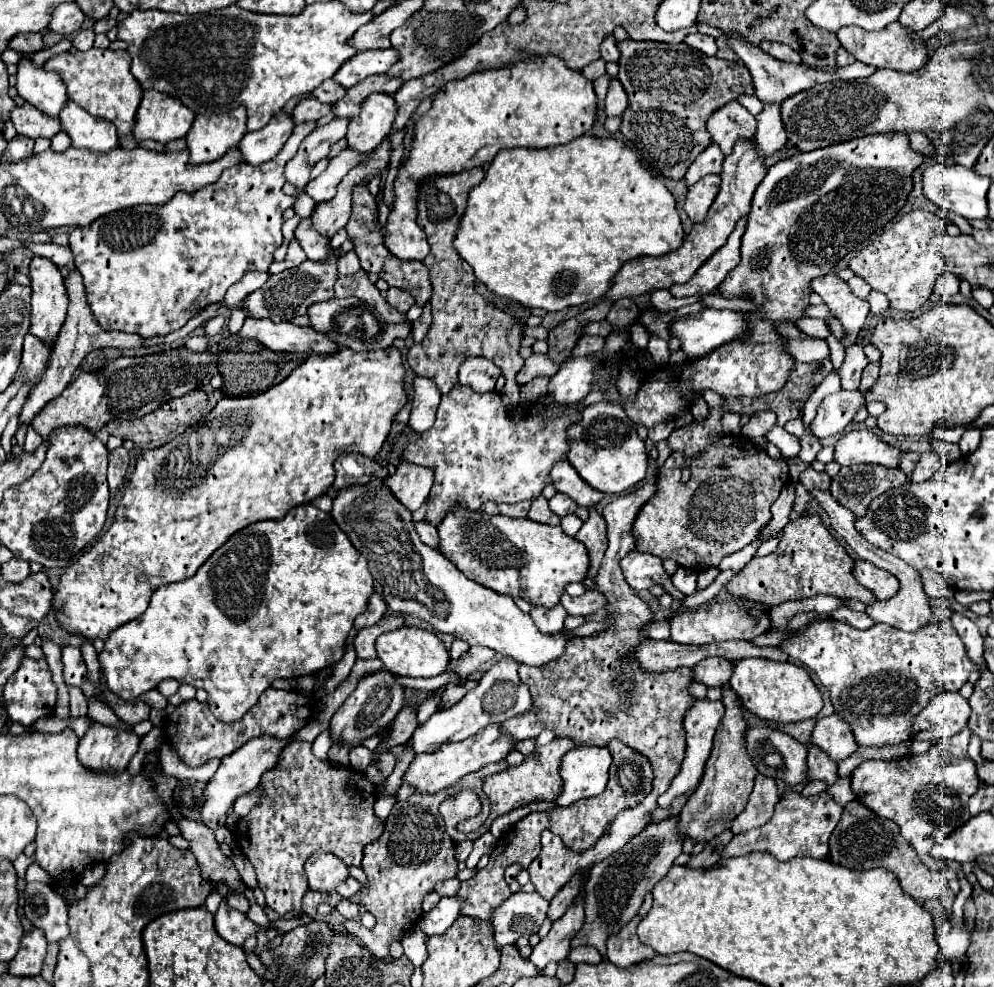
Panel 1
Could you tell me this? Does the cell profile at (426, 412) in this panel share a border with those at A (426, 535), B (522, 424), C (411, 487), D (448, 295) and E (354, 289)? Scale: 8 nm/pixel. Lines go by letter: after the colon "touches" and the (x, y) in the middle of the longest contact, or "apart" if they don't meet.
A: apart
B: touches (435, 416)
C: apart
D: touches (433, 381)
E: apart

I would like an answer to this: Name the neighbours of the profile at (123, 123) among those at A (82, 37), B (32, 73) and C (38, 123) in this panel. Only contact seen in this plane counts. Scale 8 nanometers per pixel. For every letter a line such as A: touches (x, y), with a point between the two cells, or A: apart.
A: touches (82, 50)
B: touches (61, 77)
C: apart

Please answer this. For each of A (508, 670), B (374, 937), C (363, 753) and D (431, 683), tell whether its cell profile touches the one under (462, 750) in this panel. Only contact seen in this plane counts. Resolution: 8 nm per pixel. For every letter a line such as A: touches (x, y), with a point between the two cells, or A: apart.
A: touches (459, 740)
B: touches (433, 792)
C: apart
D: apart

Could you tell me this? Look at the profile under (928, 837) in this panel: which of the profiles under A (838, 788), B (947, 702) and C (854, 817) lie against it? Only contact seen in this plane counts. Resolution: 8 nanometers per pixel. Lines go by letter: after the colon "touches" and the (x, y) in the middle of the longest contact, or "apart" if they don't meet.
A: touches (852, 789)
B: touches (950, 737)
C: touches (899, 833)

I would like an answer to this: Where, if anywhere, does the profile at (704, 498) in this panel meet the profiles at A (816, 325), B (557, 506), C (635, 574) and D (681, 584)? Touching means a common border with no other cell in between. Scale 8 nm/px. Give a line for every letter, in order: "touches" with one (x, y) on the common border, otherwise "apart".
A: apart
B: apart
C: touches (648, 553)
D: touches (688, 569)

